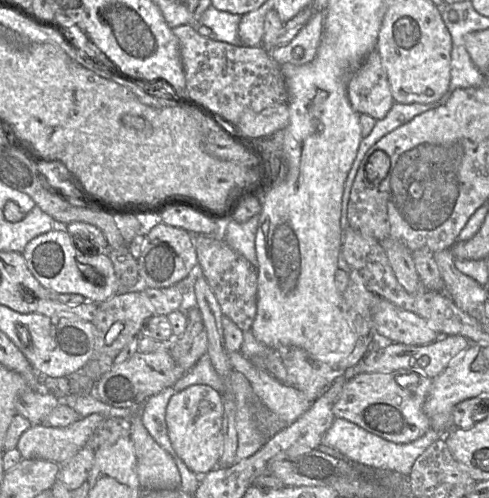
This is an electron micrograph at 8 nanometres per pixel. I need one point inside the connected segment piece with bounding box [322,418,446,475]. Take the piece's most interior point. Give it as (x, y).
(362, 447)

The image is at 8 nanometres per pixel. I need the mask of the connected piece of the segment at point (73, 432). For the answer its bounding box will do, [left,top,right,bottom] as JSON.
[16,413,105,465]

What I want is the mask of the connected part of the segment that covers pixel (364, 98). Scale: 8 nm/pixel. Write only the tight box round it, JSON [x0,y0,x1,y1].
[347,49,395,120]

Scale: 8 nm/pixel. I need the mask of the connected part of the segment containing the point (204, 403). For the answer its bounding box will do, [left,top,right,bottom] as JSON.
[165,384,224,477]

